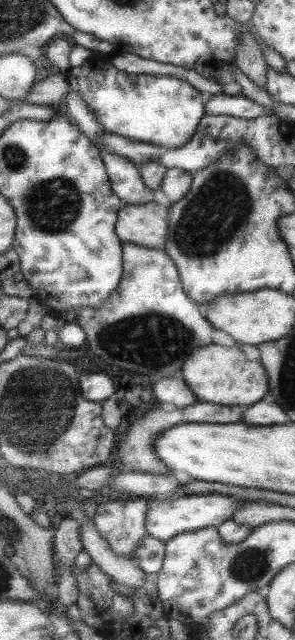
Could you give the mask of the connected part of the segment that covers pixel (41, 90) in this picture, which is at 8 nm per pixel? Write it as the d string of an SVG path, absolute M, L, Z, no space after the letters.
M59 73L49 75L43 81L32 86L32 90L28 92L28 96L24 100L30 104L46 105L60 111L63 109L64 98L68 92L70 92L70 86L67 76Z

